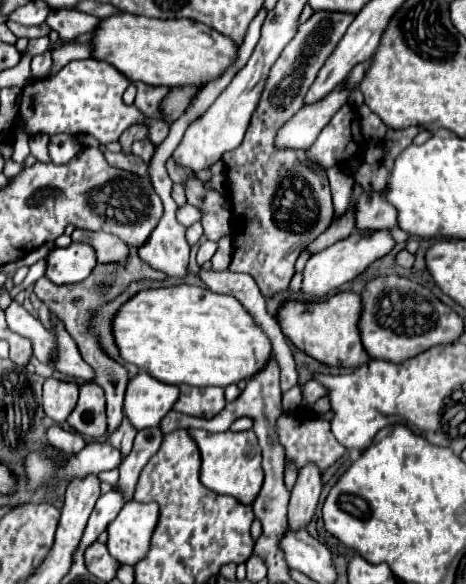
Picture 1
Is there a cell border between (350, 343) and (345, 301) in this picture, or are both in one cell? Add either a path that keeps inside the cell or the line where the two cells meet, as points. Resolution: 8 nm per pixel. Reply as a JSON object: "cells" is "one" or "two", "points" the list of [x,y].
{"cells":"one","points":[[343,322]]}

